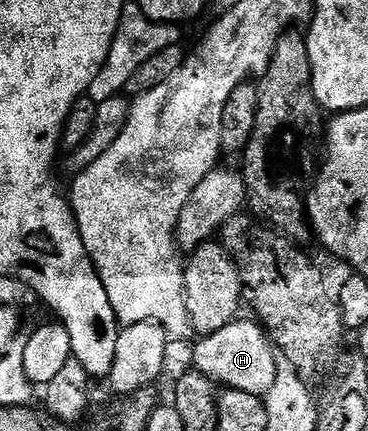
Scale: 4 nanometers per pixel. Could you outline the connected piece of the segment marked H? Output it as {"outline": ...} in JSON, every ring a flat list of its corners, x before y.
{"outline":[[235,320,216,332,197,339,193,369,208,376,222,388,265,396,278,375,279,359,267,333,257,321]]}

